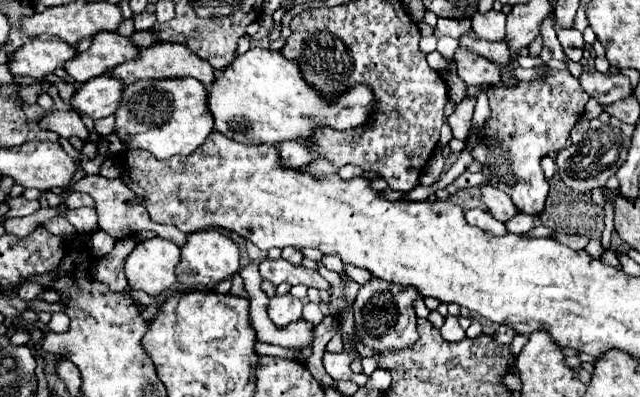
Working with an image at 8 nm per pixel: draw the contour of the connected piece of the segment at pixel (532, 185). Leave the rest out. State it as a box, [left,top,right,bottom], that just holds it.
[474,70,590,216]

